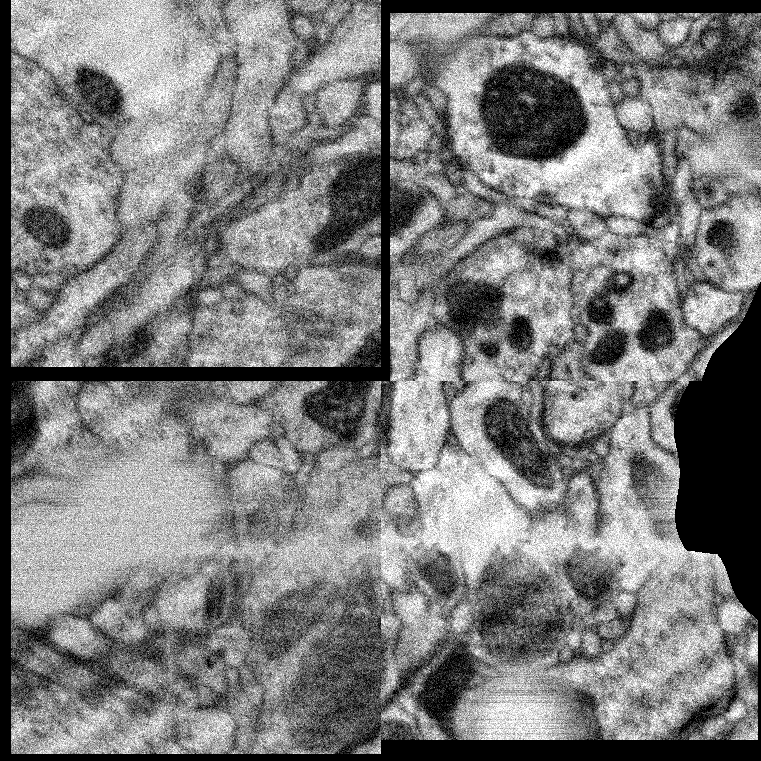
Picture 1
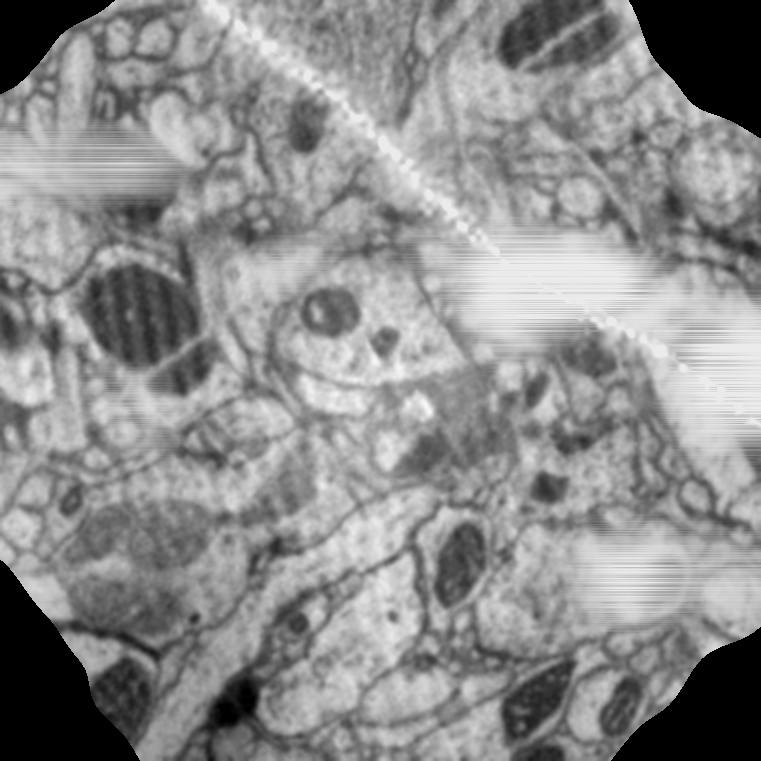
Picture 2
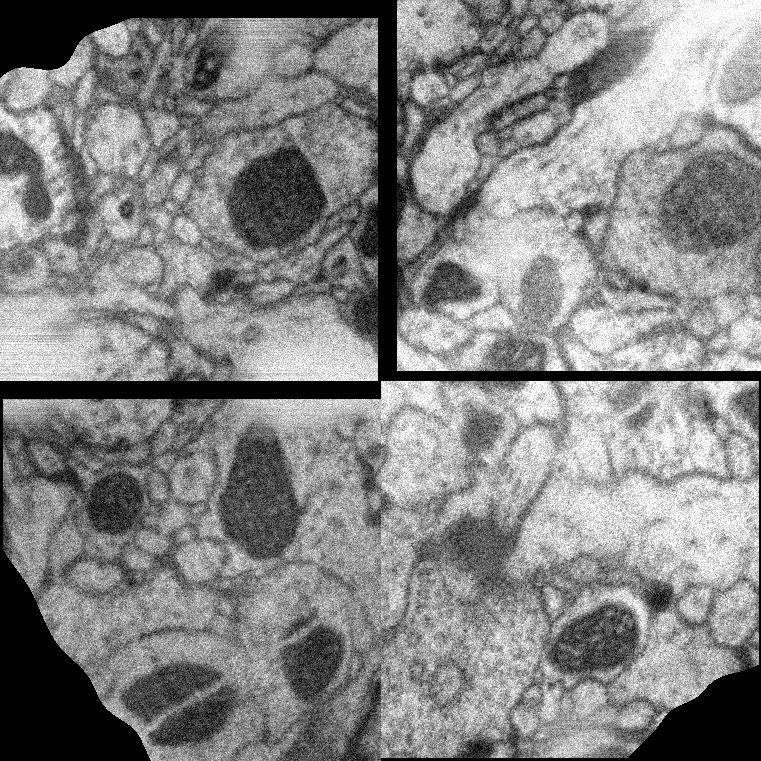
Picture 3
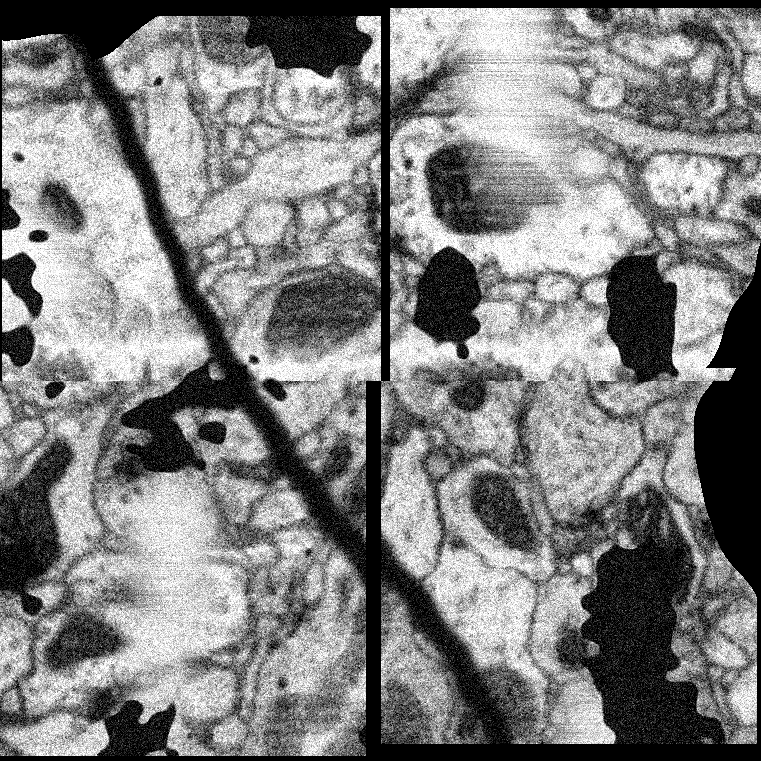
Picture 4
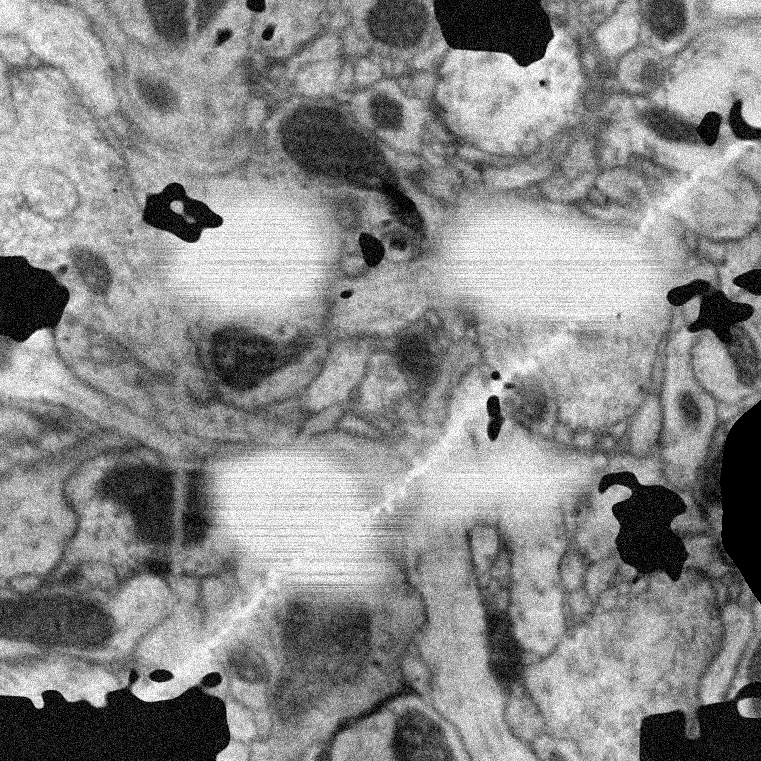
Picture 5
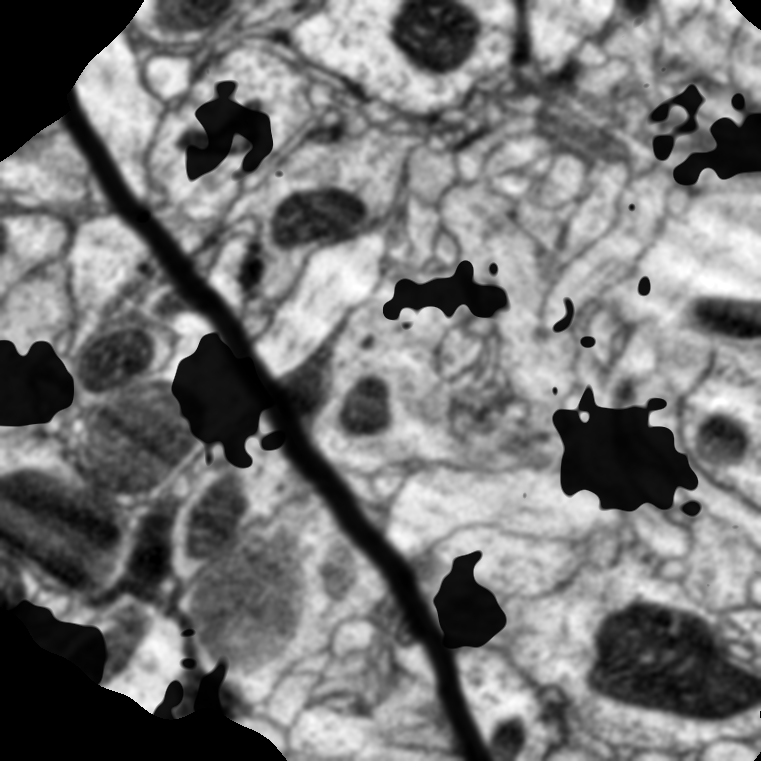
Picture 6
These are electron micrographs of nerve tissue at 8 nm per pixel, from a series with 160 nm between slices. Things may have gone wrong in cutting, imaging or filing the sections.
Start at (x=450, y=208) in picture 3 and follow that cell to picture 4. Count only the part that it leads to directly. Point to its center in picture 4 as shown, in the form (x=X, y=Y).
(x=484, y=616)

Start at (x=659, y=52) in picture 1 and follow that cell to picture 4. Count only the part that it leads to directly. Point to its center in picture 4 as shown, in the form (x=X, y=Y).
(x=563, y=77)

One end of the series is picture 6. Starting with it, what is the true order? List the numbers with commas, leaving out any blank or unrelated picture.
6, 1, 4, 2, 5, 3

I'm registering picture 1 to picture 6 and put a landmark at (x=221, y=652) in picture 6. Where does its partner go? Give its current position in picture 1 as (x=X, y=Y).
(x=334, y=733)

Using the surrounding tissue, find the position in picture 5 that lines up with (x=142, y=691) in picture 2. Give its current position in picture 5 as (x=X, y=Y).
(x=435, y=728)

